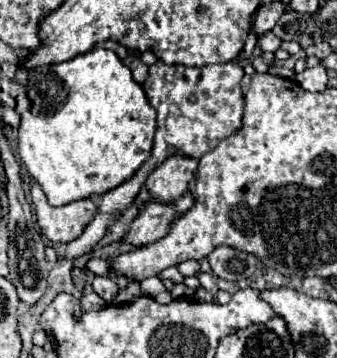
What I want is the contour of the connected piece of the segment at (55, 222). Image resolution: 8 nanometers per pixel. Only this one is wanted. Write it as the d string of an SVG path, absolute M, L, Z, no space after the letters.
M37 183L31 187L31 199L41 233L53 243L71 243L77 239L97 213L97 207L91 199L79 199L67 203L65 207L53 207L47 203L45 193Z

